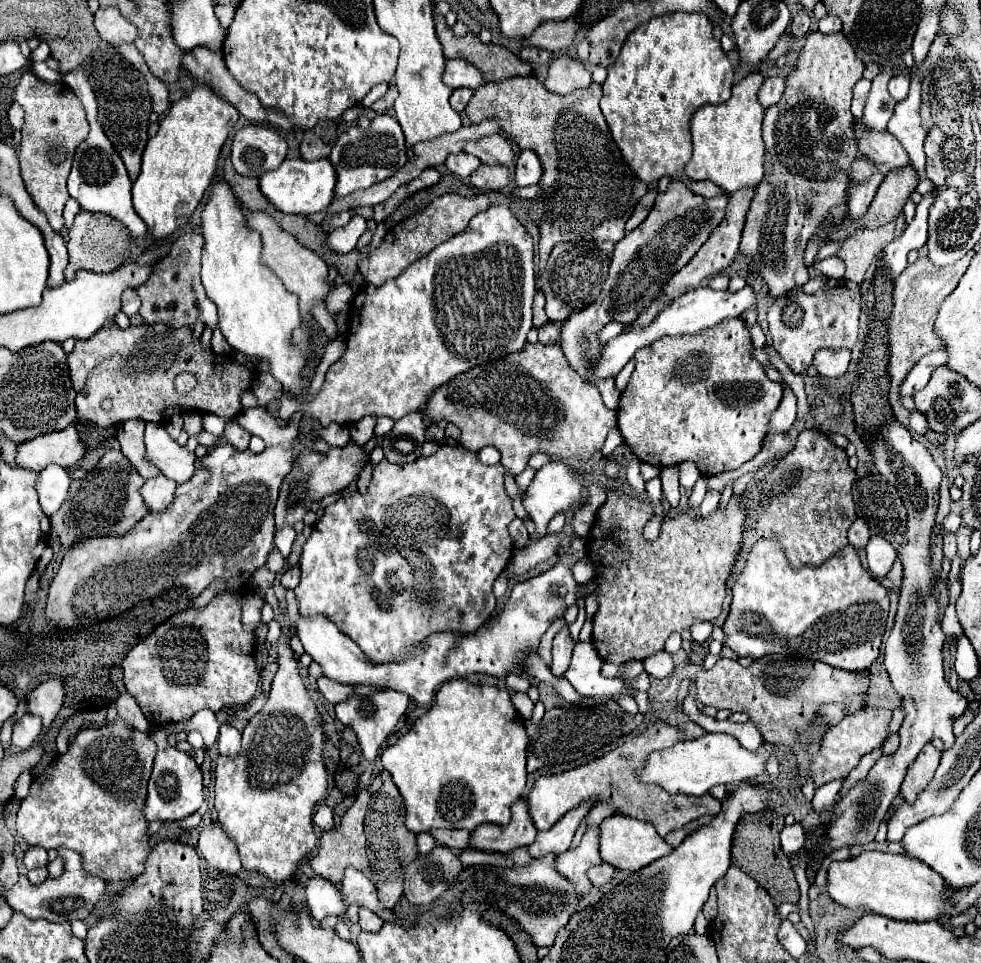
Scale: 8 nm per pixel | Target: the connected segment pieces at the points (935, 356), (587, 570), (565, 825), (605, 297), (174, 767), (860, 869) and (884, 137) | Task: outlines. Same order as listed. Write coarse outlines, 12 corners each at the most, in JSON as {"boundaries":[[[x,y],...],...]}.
{"boundaries":[[[945,348],[923,356],[901,384],[913,396],[927,384],[931,372],[947,364]],[[589,558],[575,562],[573,578],[581,586],[595,578]],[[591,802],[567,812],[527,846],[531,856],[563,854]],[[673,180],[615,244],[599,300],[565,320],[561,350],[591,380],[599,330],[631,324],[727,212]],[[153,728],[143,814],[183,820],[203,804],[201,770]],[[905,854],[831,862],[827,894],[895,920],[957,916],[943,878]],[[855,132],[859,152],[887,170],[909,164],[899,140],[889,132]]]}

